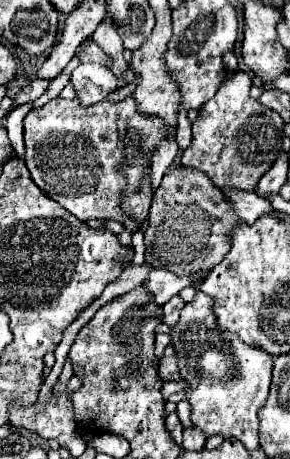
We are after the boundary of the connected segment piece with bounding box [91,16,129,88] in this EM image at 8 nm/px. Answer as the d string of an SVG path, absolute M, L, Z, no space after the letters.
M109 16L103 18L91 38L93 38L93 40L101 46L101 50L111 58L111 66L109 66L109 68L113 70L113 74L115 74L117 80L119 80L119 86L117 86L117 88L125 86L125 82L123 82L123 78L121 78L121 72L123 72L129 64L123 60L123 44L121 44L121 36L117 34L117 26L113 24L113 18L109 18Z

